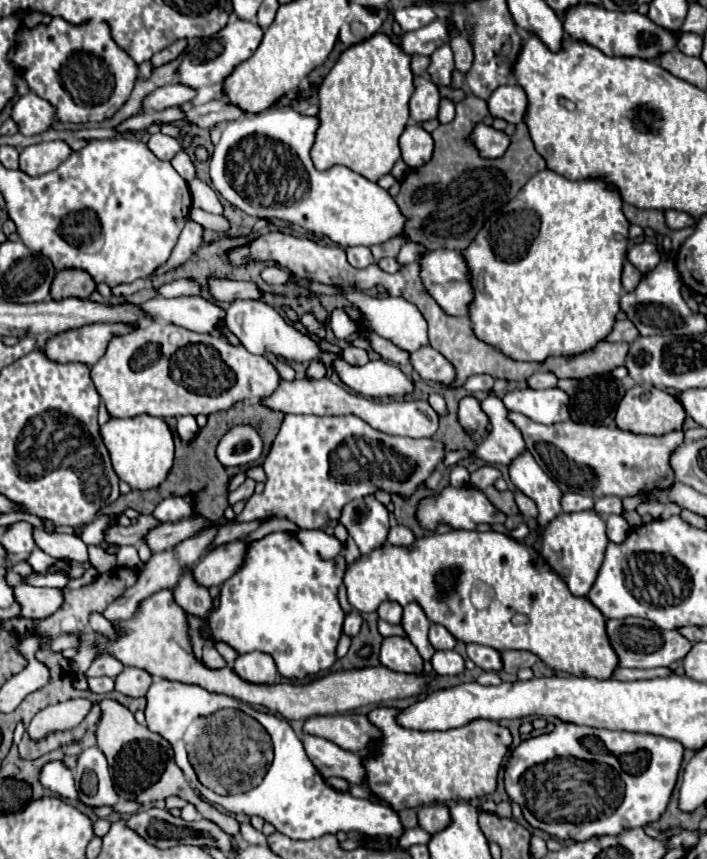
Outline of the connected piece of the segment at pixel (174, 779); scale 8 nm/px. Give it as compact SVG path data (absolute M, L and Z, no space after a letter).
M102 700L100 708L102 708L102 716L96 726L96 740L98 740L98 748L108 758L108 764L112 768L114 788L120 798L148 806L150 802L166 800L168 796L180 796L186 802L194 804L196 810L206 820L216 822L224 832L228 832L232 836L240 836L238 822L232 816L218 812L212 804L208 804L204 798L200 798L190 788L182 770L174 762L174 752L172 752L172 746L168 740L164 740L160 734L150 732L146 726L138 724L134 720L134 714L128 708L124 708L122 704L118 704L116 700Z

